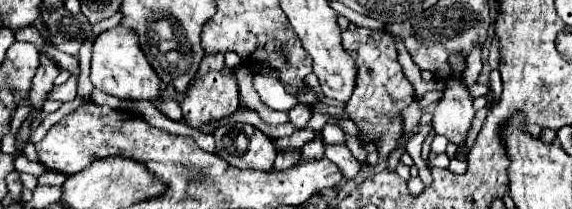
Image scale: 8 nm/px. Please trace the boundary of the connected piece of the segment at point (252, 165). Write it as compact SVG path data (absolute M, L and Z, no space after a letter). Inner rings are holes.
M232 123L214 131L216 155L238 169L270 171L276 159L276 149L270 137L246 123Z

